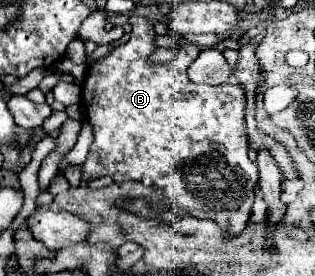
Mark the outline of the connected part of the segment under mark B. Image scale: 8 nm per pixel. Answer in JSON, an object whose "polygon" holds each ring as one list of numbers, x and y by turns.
{"polygon":[[129,16,129,24,131,24,131,34,129,40,123,46,113,48,105,58,95,60,89,70,87,76,81,84,83,90,83,104,87,108,87,118,93,124,93,144,89,150,89,156,83,164,83,178,91,180,91,178,99,178,99,176,111,176,115,182,125,182,125,180,139,180,139,182,151,182,153,186,161,188,167,198,169,198,169,206,175,210,183,210,189,216,195,218,209,218,215,220,219,226,223,226,223,230,231,232,231,234,239,234,251,216,251,206,253,206,253,188,259,180,259,172,257,172,257,164,249,158,249,148,247,148,247,134,245,134,245,94,243,88,239,84,223,84,223,88,215,88,215,86,201,86,201,84,193,84,187,78,187,66,193,62,193,58,199,54,199,48,195,44,183,44,177,52,177,58,173,62,167,64,151,64,151,52,153,52,153,22,143,18,143,16]]}

